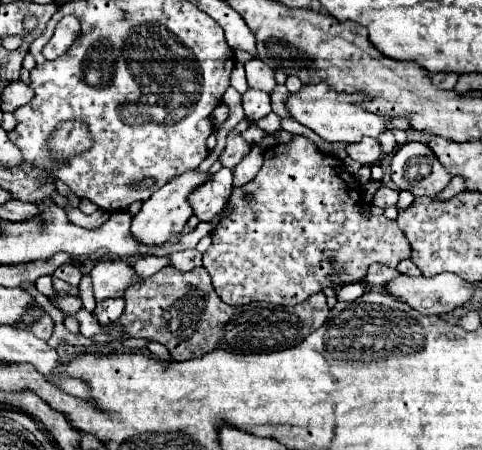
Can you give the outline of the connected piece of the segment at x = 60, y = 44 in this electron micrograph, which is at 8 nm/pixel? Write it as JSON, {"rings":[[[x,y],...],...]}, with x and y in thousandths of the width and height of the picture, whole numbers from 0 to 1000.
{"rings":[[[131,38],[118,51],[118,64],[106,82],[106,91],[98,96],[98,113],[93,113],[93,131],[118,131],[127,127],[160,87],[164,78],[164,47],[156,38]]]}

